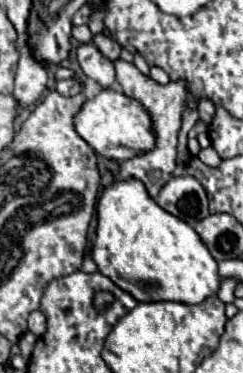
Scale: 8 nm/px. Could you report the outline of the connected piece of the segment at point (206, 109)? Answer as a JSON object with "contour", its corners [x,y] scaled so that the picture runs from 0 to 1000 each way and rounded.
{"contour":[[[831,265],[815,271],[815,303],[819,319],[848,335],[868,335],[885,311],[885,282],[856,265]]]}

